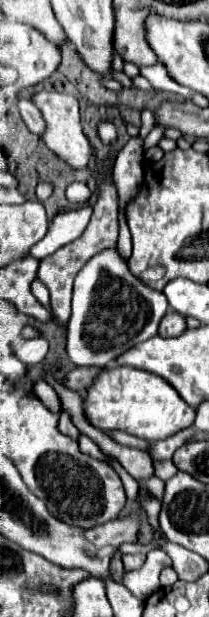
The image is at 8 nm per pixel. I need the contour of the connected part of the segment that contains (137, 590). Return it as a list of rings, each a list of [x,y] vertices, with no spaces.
[[[151,550],[143,568],[125,572],[123,584],[139,600],[147,600],[155,590],[159,590],[159,574],[165,566],[173,566],[171,558],[163,550]]]

